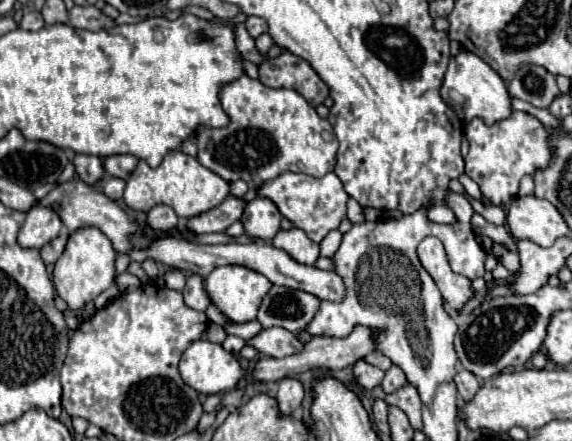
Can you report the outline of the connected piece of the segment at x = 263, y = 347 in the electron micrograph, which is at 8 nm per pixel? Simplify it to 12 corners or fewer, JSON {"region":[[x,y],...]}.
{"region":[[282,327],[262,329],[248,339],[260,355],[286,357],[302,349]]}

